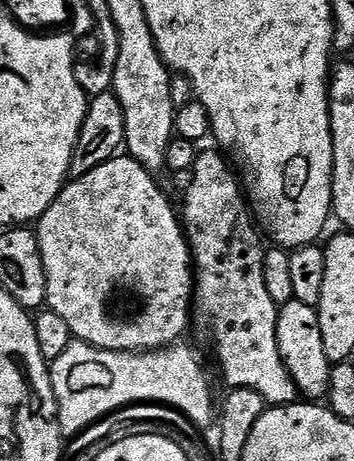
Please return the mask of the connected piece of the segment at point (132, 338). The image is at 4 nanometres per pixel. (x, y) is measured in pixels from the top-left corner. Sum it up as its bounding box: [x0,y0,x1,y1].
[37,154,193,352]

